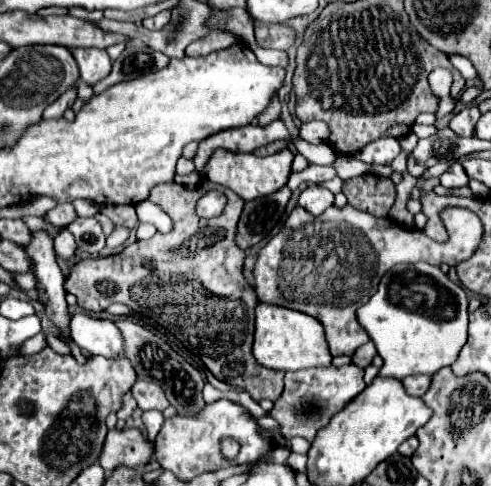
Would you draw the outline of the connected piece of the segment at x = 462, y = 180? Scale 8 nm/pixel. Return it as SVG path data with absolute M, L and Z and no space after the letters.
M453 163L453 171L445 171L439 179L441 179L441 185L447 189L465 187L469 183L469 177L465 175L465 169L461 167L461 163Z

